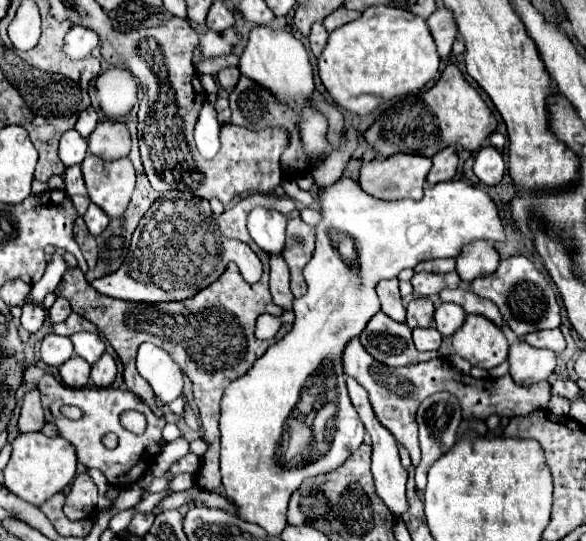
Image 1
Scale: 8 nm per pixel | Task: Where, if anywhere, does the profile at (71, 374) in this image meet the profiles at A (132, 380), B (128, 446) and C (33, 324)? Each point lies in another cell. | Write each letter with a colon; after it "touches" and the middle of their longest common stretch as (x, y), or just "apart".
A: apart
B: touches (73, 387)
C: apart

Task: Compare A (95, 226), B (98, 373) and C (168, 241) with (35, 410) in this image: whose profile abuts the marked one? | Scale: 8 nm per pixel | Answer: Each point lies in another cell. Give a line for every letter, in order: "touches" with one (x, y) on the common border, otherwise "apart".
A: apart
B: apart
C: apart

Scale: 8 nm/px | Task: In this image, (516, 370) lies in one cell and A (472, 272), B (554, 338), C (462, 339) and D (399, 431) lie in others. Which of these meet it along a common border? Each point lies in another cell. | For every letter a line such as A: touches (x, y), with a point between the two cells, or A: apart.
A: apart
B: touches (539, 347)
C: touches (507, 352)
D: touches (524, 384)

